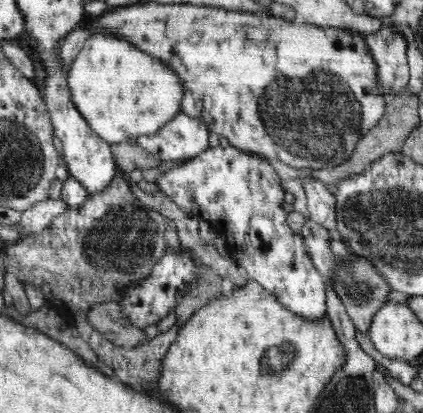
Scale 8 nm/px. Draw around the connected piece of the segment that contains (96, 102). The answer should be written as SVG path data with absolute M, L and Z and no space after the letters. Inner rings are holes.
M95 33L85 41L68 70L67 85L77 111L109 144L155 134L181 111L183 85L177 74L113 33Z

